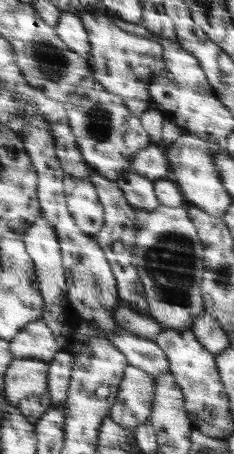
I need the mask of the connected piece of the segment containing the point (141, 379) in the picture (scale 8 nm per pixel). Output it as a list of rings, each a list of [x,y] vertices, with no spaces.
[[[128,364],[108,417],[135,432],[151,416],[155,388],[157,381],[152,375]]]

